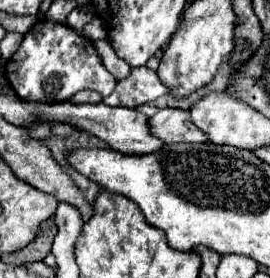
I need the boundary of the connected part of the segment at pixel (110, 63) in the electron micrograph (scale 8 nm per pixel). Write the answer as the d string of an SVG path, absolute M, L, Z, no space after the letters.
M98 39L98 41L94 41L94 47L96 47L96 51L98 51L98 55L100 55L102 63L104 63L104 67L112 75L118 75L118 79L126 79L126 75L130 73L130 67L128 67L128 63L124 59L120 59L114 53L112 45L106 39Z

